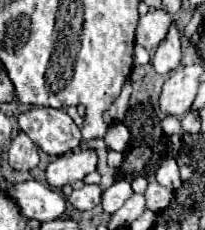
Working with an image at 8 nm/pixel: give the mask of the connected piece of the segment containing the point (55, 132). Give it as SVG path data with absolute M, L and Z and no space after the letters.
M33 108L19 116L19 126L49 156L71 152L81 142L81 130L65 110Z

